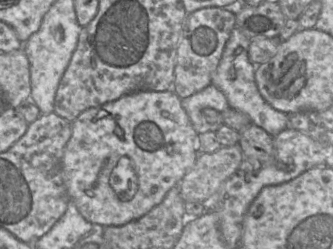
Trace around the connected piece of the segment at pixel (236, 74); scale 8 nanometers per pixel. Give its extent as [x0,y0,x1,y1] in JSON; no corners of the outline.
[220,35,288,137]

